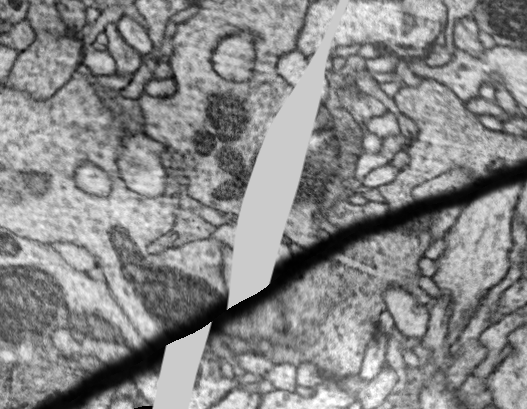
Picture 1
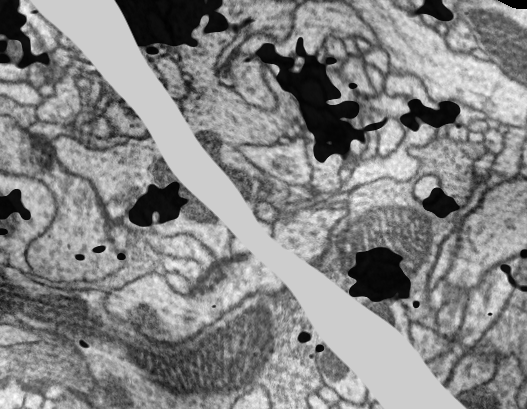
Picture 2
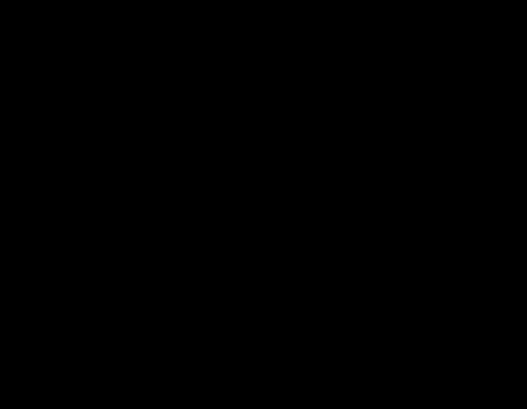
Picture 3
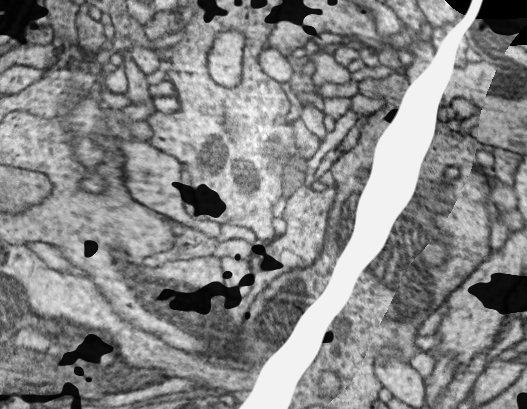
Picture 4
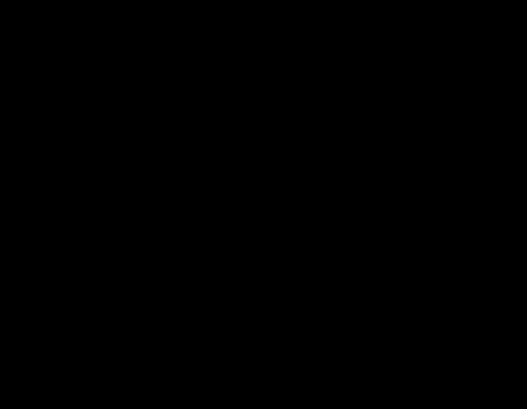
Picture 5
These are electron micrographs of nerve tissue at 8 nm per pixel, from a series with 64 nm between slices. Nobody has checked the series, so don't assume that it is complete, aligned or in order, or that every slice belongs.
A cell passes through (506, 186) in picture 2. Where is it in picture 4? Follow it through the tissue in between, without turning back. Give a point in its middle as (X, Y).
(470, 328)

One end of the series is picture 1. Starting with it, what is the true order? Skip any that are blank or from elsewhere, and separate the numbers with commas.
1, 4, 2

